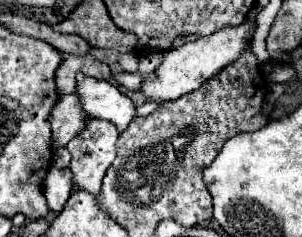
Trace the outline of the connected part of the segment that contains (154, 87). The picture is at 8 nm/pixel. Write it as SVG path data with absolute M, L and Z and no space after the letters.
M248 20L236 28L222 28L210 36L198 38L196 42L188 42L180 48L168 50L164 52L164 60L156 66L154 76L148 76L142 82L142 96L150 102L170 102L176 100L178 96L184 96L188 92L194 92L200 88L200 84L208 78L212 78L214 74L218 74L222 68L226 68L230 62L234 62L236 58L240 58L240 54L244 52L246 44L248 44L248 36L252 36L254 32L254 24L250 24Z

